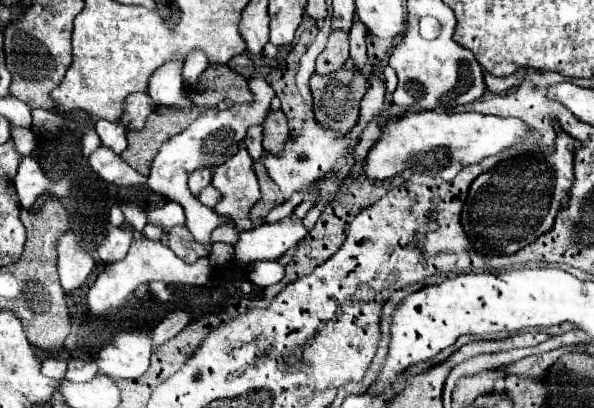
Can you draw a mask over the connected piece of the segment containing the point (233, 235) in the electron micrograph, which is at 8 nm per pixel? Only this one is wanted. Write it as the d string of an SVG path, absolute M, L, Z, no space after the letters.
M222 224L222 226L218 226L218 228L212 232L212 244L216 244L216 242L236 244L236 238L238 238L236 228L232 228L232 226L228 226L228 224Z

